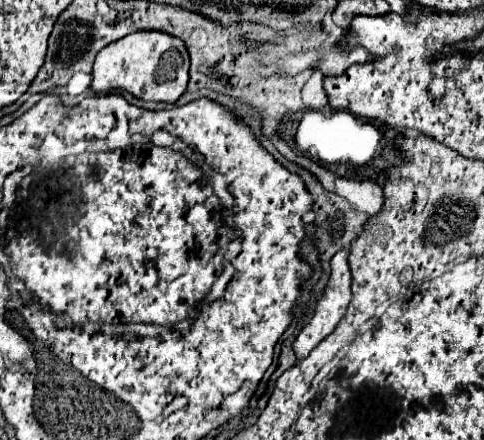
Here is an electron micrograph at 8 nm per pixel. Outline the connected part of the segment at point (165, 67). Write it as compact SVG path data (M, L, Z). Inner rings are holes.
M161 30L133 32L117 42L111 42L97 54L91 72L93 74L91 88L95 92L109 92L113 88L123 88L143 100L175 102L187 90L189 66L191 58L181 38Z

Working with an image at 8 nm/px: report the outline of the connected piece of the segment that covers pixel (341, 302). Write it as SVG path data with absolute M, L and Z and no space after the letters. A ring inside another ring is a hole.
M349 248L339 250L331 260L331 280L327 284L325 296L319 300L311 322L301 330L293 342L297 358L305 358L325 336L329 336L339 320L345 316L353 296L351 296L351 268L349 268Z

